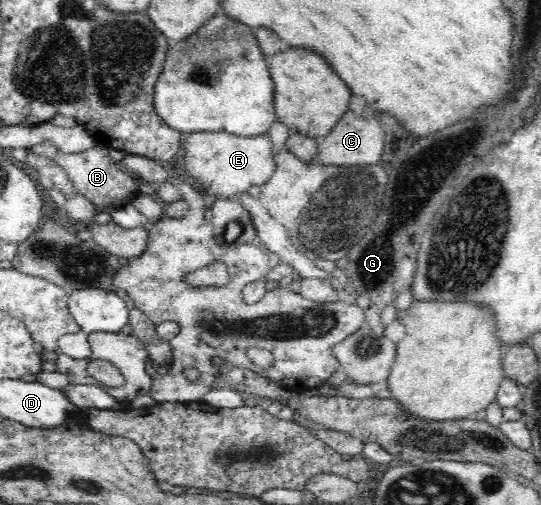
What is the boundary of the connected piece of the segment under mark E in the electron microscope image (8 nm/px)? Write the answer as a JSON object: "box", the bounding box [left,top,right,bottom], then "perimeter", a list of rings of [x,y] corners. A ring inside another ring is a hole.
{"box":[185,132,275,200],"perimeter":[[[196,132],[185,141],[185,170],[188,179],[211,200],[216,197],[232,198],[251,187],[262,187],[275,173],[274,145],[269,133],[255,137],[239,137],[226,132]]]}

